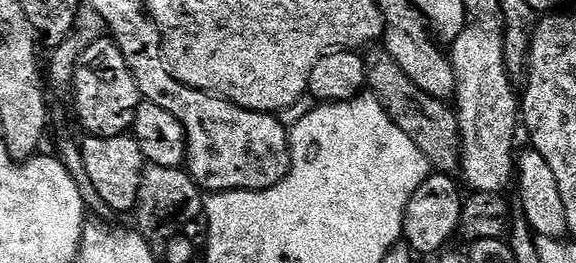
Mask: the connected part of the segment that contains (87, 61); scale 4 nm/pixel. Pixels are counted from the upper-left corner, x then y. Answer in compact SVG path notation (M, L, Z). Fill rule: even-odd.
M106 36L84 48L74 70L73 90L74 114L85 133L96 138L127 133L134 125L138 103L143 101L132 72L128 72L128 64L124 64L124 56L120 56L120 48Z

